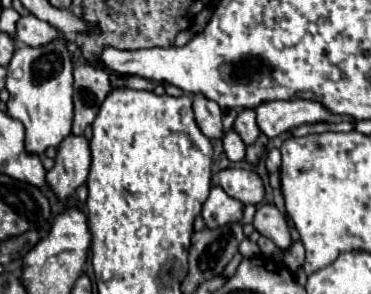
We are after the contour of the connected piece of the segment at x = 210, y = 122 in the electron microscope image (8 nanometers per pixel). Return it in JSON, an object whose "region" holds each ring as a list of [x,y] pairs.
{"region":[[[194,95],[194,117],[196,117],[200,131],[208,139],[222,139],[224,137],[222,109],[214,101],[210,101],[202,95]]]}

